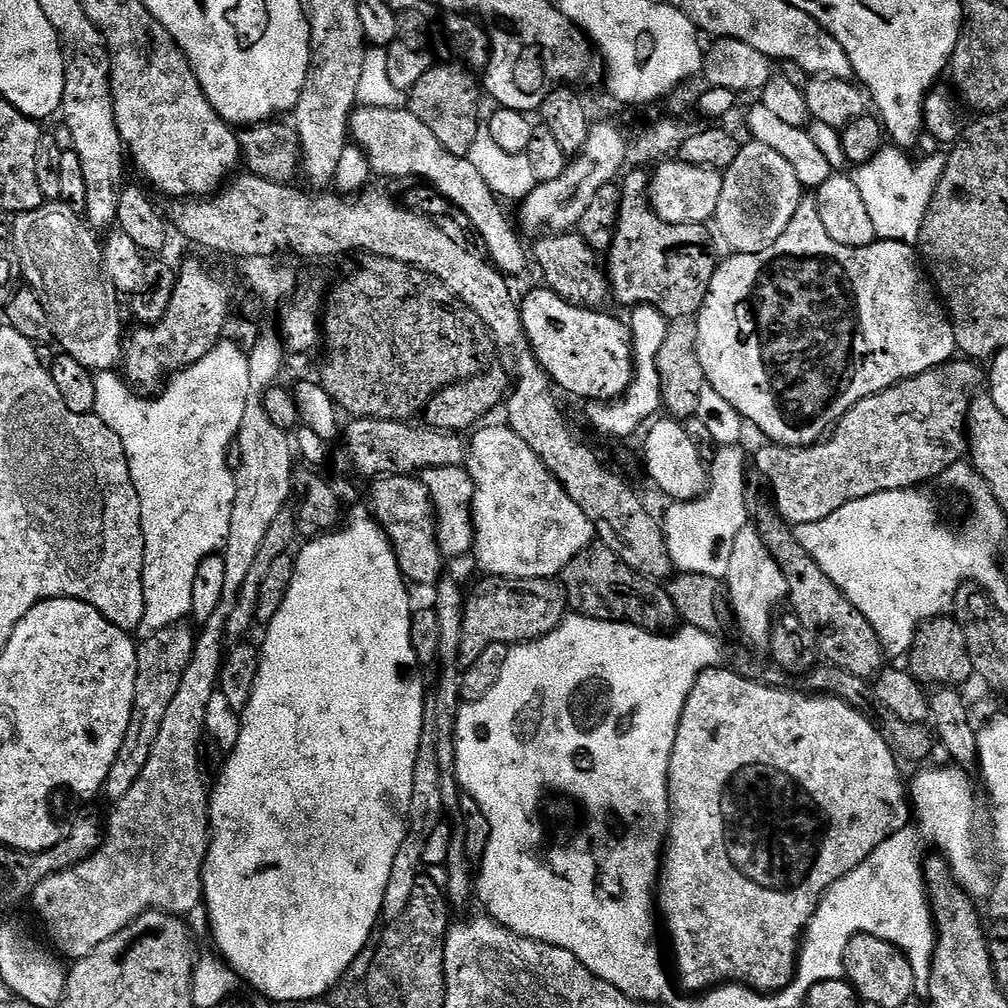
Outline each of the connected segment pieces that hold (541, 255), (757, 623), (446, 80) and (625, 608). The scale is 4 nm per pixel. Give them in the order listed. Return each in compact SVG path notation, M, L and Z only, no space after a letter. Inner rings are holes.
M556 232L538 239L540 240L532 249L532 258L542 272L545 287L580 308L603 309L604 298L610 294L610 285L605 273L596 270L597 253L574 232Z
M755 527L743 528L738 534L738 538L734 538L734 550L730 550L730 567L726 570L723 583L726 585L726 599L732 605L735 631L740 631L740 636L746 643L763 649L772 633L774 613L777 611L775 608L779 606L780 600L782 604L788 588L780 566L771 556L767 546L763 544L763 538Z
M440 64L430 67L418 82L406 94L406 108L442 142L442 146L450 154L467 157L471 149L471 144L476 137L474 131L474 120L478 110L478 94L480 86L468 72L463 72L460 68L455 68L452 64Z
M589 544L565 566L562 591L567 607L577 616L608 620L612 624L632 624L657 634L675 629L678 624L676 607L667 589L630 570L605 544Z

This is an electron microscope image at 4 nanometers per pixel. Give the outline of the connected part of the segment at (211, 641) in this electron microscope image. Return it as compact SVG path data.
M211 616L203 628L204 633L195 637L192 656L184 667L175 694L170 698L170 706L166 706L166 714L162 718L162 726L146 766L142 774L138 774L134 786L126 790L122 799L115 801L113 808L116 809L108 820L108 833L105 836L103 833L102 843L87 860L81 860L64 872L54 872L47 876L31 894L30 905L48 935L47 943L61 957L69 956L69 961L81 960L90 954L90 950L94 950L94 946L118 934L118 930L138 919L143 912L166 912L183 917L184 912L201 903L202 871L204 855L208 853L210 829L206 819L206 788L204 792L200 768L196 765L196 743L200 740L200 732L202 736L205 731L204 711L208 708L212 692L214 696L217 691L220 679L220 642L225 635L224 616Z

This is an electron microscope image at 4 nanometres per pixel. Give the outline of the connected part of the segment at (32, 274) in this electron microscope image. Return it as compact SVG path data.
M45 202L32 212L22 212L10 224L10 243L18 272L24 275L27 287L36 295L44 311L44 320L50 336L60 343L59 351L74 358L83 368L95 374L113 371L122 360L120 336L120 308L116 305L118 293L105 276L102 267L102 248L91 236L89 225L68 204Z

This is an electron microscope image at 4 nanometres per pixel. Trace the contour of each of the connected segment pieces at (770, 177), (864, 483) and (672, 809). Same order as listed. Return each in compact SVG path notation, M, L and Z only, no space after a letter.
M749 139L748 144L741 143L736 150L736 157L730 162L728 168L723 169L722 172L722 190L718 194L718 202L716 206L716 215L714 217L714 225L716 224L716 232L724 239L724 244L733 253L737 252L761 252L763 248L768 248L775 240L780 237L786 230L786 226L790 226L790 218L794 216L798 210L798 206L802 202L802 186L798 182L798 176L794 174L794 168L790 166L790 162L786 162L786 158L782 158L782 154L778 154L778 150L770 150L770 146L762 146L762 142Z
M953 358L947 364L939 364L936 368L926 370L917 376L911 376L909 380L900 380L897 384L890 385L886 390L882 390L870 398L862 398L844 417L836 421L834 427L827 435L817 440L816 443L809 444L807 448L782 448L778 444L765 443L763 445L765 448L760 448L756 452L756 468L760 471L761 478L768 483L769 490L772 491L772 500L776 503L777 509L775 508L775 511L778 513L779 519L788 526L822 522L822 518L830 518L830 514L834 514L834 510L842 510L842 506L846 506L850 502L858 502L862 498L870 498L874 494L882 494L883 492L912 490L920 486L923 480L932 480L935 476L936 479L943 477L944 473L953 464L961 463L962 457L966 452L968 408L974 403L974 397L977 395L975 392L979 388L981 391L982 388L982 372L981 369L979 372L975 367L979 368L975 363L969 362L967 359Z
M717 666L708 668L694 682L694 686L690 690L690 694L686 698L686 706L682 710L682 716L678 722L678 734L674 738L674 750L670 754L670 762L668 763L668 823L666 825L666 843L662 848L662 859L658 864L658 912L664 915L664 924L668 927L668 936L672 939L672 956L676 959L676 968L680 971L680 980L689 988L689 993L700 994L705 990L717 987L721 984L735 982L743 984L744 987L752 989L753 992L761 994L771 994L785 988L794 979L796 971L796 961L798 959L798 941L804 935L804 929L812 920L812 915L816 912L816 907L820 905L820 900L827 892L830 886L834 886L834 882L838 882L838 878L842 878L846 874L850 874L850 870L854 870L863 860L874 851L877 846L884 841L886 829L880 821L880 816L888 816L888 824L893 833L900 834L905 831L904 828L908 824L908 808L910 809L910 796L906 791L906 780L900 777L900 772L896 768L906 768L909 760L903 757L903 753L895 752L888 748L888 744L884 741L884 737L878 728L875 728L866 717L859 711L859 707L853 706L847 700L838 696L826 696L823 694L809 694L803 690L795 690L791 692L788 688L771 688L768 684L759 684L756 680L747 680L747 675L741 674L739 671L733 670L731 667Z

